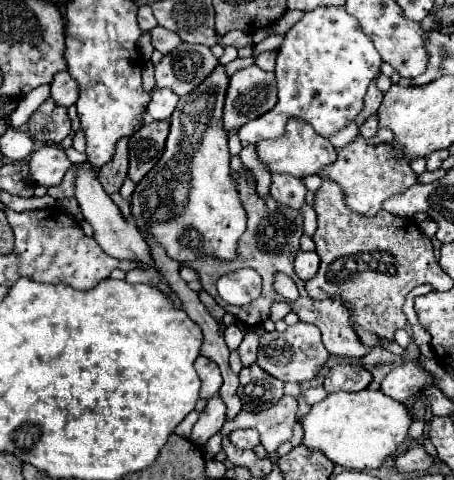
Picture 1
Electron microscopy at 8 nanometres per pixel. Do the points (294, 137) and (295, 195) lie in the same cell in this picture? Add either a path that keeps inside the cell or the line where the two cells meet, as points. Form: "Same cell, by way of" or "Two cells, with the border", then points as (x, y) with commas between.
Two cells, with the border (272, 175), (291, 175), (295, 178), (298, 178), (300, 181), (304, 181)

